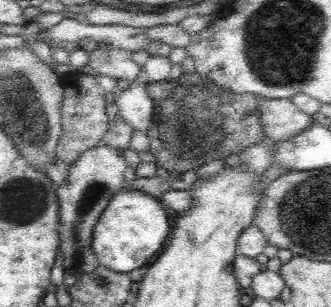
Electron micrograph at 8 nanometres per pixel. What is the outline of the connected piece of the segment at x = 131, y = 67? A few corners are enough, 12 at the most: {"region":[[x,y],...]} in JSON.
{"region":[[105,44],[87,64],[122,85],[139,80],[143,67],[132,51]]}

